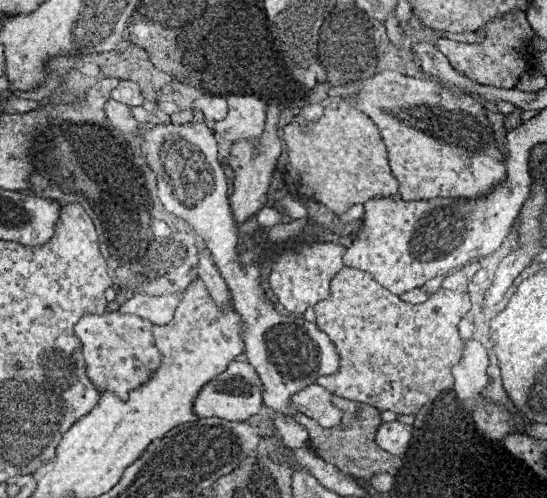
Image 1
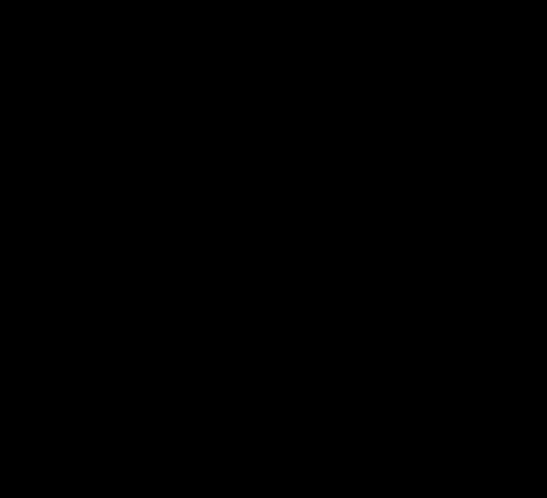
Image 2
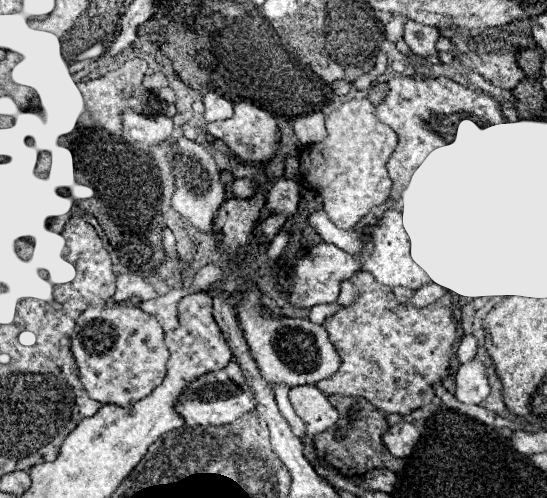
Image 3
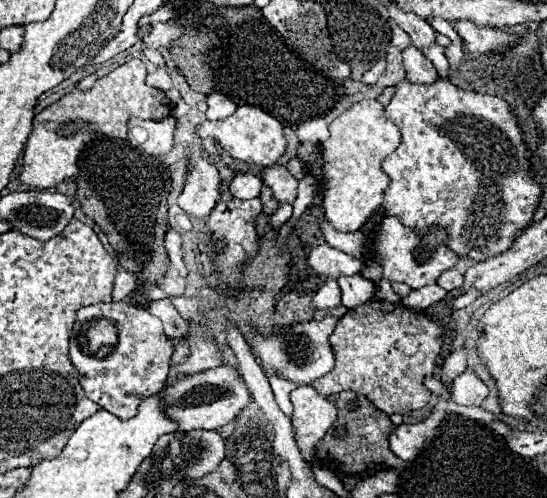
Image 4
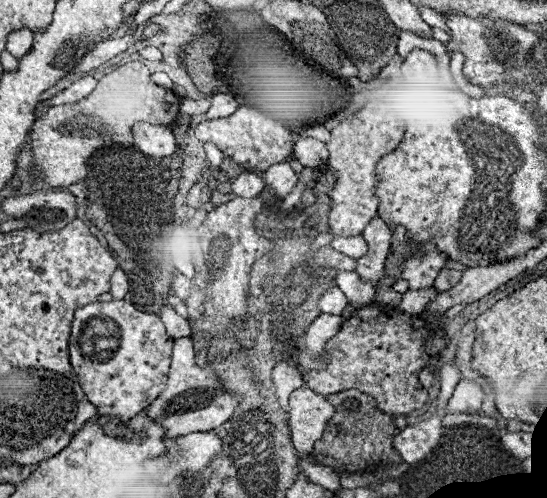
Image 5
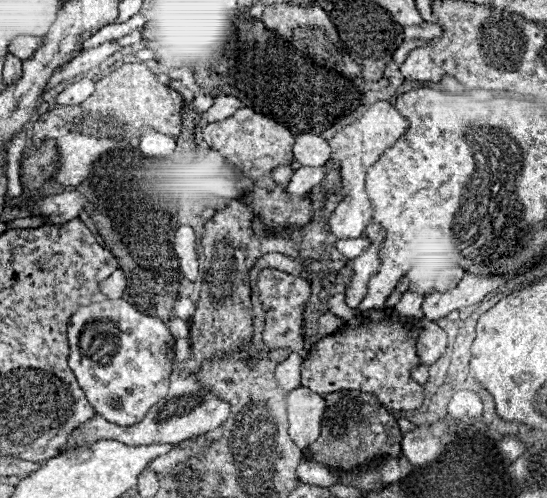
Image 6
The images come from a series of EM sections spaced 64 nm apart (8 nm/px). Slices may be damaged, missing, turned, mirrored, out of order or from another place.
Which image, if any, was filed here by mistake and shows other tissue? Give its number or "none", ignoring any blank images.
none

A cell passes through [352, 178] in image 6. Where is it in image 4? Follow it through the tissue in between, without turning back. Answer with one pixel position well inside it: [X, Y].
[350, 170]

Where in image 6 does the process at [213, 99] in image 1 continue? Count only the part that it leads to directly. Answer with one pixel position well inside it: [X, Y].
[224, 107]

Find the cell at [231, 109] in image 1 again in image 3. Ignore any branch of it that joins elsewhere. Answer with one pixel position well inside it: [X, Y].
[252, 133]

